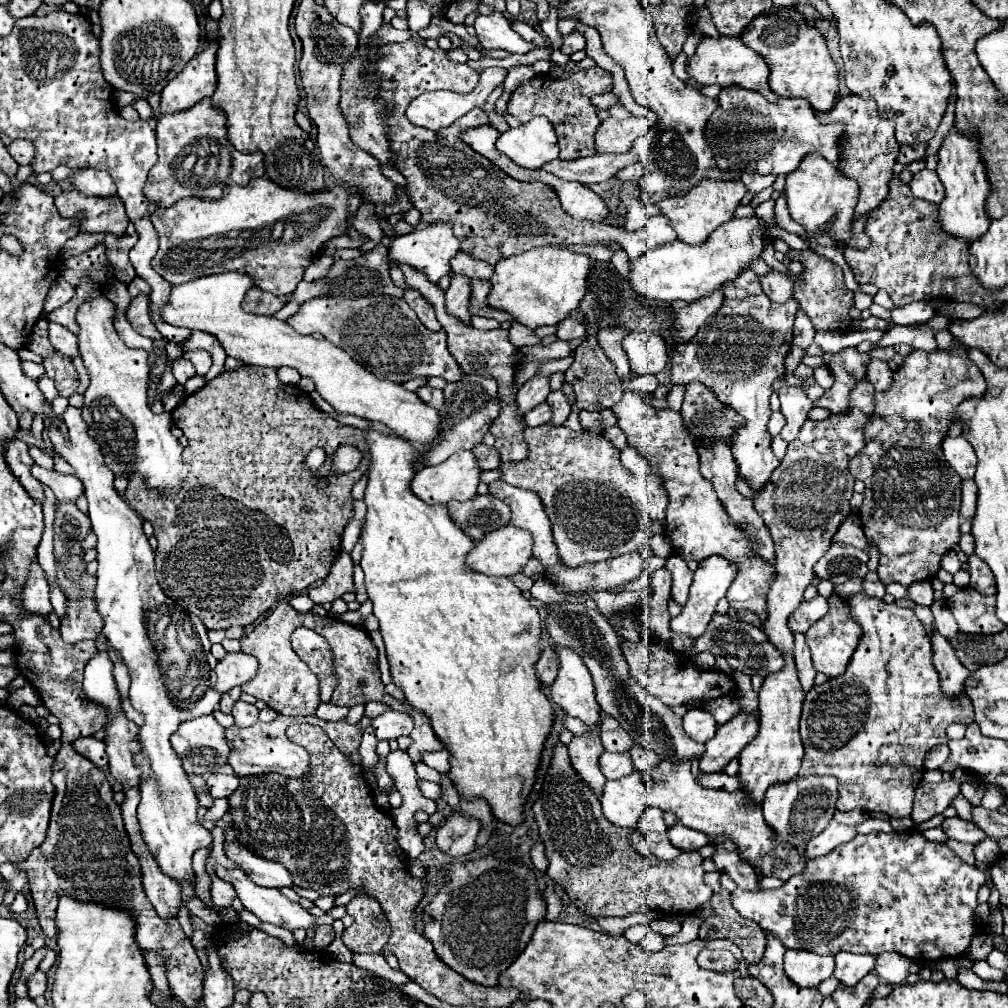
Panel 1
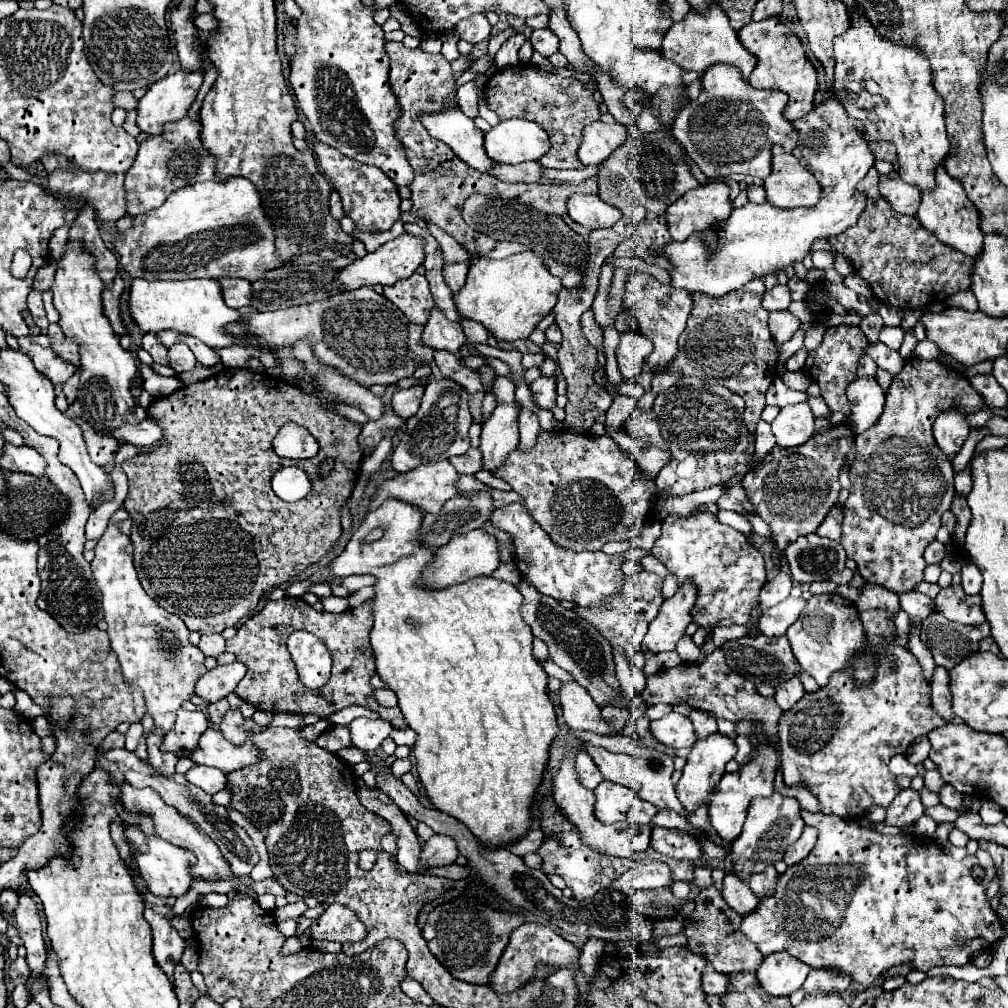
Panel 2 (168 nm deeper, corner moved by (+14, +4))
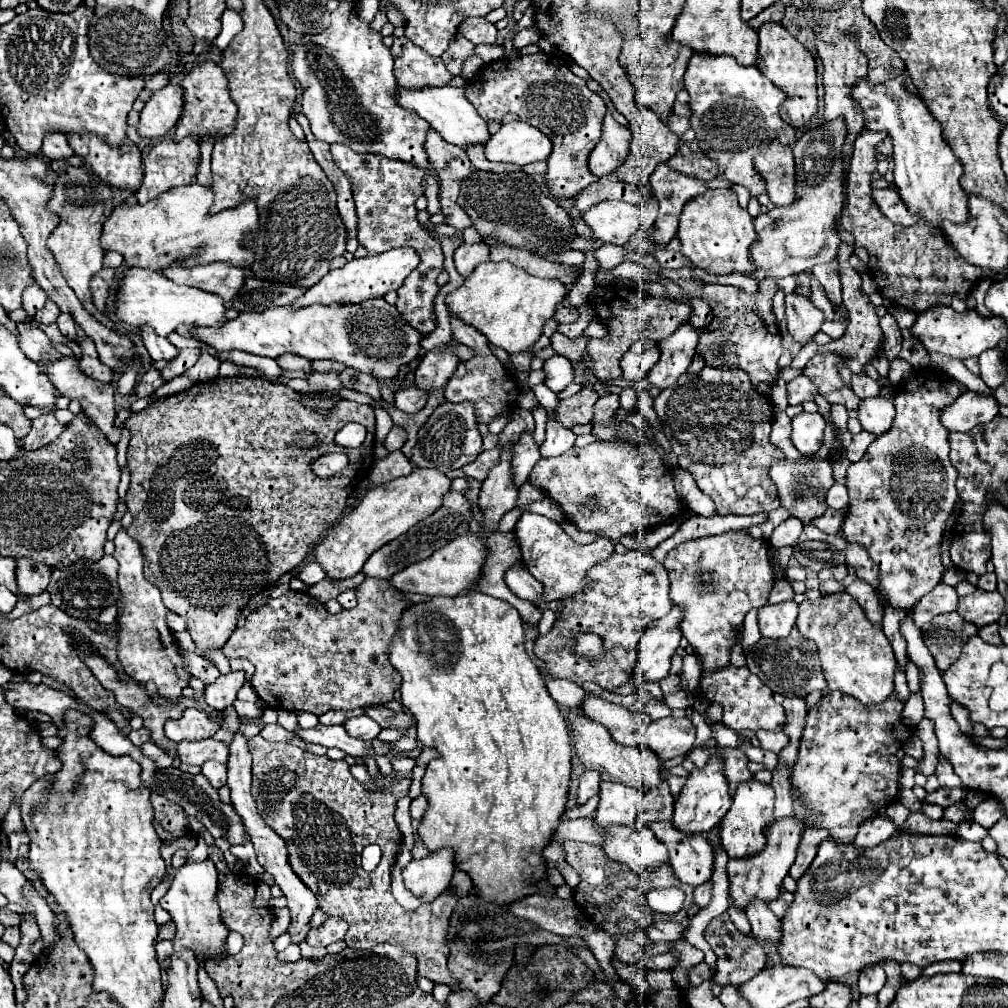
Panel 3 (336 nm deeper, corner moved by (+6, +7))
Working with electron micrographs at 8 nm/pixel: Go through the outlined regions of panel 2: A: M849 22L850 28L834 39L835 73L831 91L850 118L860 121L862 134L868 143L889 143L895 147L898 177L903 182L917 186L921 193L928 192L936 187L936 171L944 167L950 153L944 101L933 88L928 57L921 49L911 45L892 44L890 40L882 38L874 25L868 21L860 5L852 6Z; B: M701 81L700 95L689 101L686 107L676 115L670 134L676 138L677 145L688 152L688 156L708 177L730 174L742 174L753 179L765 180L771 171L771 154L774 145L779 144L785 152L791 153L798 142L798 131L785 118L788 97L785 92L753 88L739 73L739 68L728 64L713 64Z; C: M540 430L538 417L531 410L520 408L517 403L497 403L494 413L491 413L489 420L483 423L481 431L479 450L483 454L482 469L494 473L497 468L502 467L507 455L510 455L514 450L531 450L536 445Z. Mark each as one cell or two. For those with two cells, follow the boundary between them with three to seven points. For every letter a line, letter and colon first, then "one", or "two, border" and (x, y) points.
A: one
B: one
C: two, border (521, 408), (517, 416), (518, 448)

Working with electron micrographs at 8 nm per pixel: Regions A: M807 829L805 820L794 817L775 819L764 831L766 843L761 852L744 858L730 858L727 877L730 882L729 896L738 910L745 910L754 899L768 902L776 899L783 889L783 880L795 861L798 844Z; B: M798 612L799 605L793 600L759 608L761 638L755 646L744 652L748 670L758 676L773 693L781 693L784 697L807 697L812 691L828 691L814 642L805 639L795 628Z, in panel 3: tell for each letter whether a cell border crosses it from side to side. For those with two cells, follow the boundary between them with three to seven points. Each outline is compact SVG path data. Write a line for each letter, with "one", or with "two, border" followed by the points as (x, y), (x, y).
A: one
B: two, border (795, 628), (781, 638), (761, 637)

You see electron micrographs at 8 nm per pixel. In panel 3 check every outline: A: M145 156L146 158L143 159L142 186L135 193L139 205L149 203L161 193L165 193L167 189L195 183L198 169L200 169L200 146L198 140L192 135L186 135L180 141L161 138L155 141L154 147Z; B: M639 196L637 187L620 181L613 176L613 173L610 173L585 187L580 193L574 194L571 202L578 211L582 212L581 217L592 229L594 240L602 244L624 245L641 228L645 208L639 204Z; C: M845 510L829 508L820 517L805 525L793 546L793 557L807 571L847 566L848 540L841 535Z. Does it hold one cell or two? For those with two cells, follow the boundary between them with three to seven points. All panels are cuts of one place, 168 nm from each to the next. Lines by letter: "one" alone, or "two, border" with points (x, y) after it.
A: one
B: two, border (638, 204), (618, 199), (607, 199), (596, 202), (582, 212)
C: two, border (812, 523), (827, 534), (840, 534)

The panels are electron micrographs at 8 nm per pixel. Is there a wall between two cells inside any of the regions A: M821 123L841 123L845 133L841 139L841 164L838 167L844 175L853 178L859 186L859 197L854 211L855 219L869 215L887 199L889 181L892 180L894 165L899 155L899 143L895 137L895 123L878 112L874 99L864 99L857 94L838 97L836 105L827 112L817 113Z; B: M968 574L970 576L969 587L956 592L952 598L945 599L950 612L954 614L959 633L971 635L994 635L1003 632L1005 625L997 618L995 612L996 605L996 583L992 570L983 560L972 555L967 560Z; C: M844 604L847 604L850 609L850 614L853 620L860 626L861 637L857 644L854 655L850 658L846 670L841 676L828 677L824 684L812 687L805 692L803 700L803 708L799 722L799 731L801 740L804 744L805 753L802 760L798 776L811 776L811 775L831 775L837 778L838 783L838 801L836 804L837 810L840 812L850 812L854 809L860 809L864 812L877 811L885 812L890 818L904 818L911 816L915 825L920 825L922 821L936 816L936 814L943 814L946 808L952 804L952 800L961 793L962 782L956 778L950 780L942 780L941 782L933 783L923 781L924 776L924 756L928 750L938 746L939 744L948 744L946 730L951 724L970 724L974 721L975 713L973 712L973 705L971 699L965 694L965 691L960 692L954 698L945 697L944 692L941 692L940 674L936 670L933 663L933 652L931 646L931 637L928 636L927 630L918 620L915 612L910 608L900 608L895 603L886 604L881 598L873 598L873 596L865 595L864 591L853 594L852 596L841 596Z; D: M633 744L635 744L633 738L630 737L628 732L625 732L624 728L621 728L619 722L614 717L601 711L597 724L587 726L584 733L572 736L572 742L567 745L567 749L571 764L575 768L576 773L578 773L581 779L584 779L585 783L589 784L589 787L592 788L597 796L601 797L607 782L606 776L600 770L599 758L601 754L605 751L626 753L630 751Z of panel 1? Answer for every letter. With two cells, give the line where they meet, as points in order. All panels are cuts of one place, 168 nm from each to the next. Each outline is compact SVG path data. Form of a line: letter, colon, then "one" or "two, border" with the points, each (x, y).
A: one
B: two, border (969, 587), (976, 589), (984, 595), (994, 597)
C: two, border (922, 780), (914, 791), (911, 815)
D: two, border (607, 715), (601, 721), (600, 727), (601, 743), (605, 750)

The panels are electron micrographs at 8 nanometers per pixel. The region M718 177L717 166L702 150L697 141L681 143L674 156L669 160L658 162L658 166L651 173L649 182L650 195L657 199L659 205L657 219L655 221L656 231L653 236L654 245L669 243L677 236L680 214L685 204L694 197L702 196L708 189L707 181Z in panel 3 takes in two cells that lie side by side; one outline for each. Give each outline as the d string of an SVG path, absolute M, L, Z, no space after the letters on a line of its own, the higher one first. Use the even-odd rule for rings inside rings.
M697 141L681 143L674 156L669 157L669 164L680 173L710 181L718 177L717 166L702 150Z
M665 160L658 162L648 182L650 195L657 199L659 205L654 245L669 243L677 236L682 208L694 197L706 192L707 181L680 173L669 164L669 160Z

